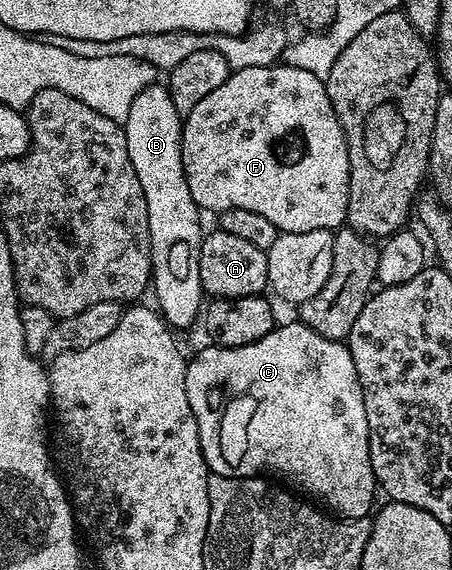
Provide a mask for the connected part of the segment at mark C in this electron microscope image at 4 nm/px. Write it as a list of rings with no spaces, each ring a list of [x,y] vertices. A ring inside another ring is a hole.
[[[300,321],[285,323],[282,327],[280,324],[274,326],[273,331],[267,333],[267,337],[259,337],[259,341],[251,345],[238,347],[205,345],[205,348],[194,359],[188,360],[185,369],[185,384],[187,385],[187,401],[191,405],[191,413],[199,429],[201,452],[212,474],[236,479],[252,479],[264,476],[266,474],[264,471],[274,471],[277,475],[285,475],[287,482],[294,483],[294,485],[289,485],[296,488],[302,496],[308,497],[314,504],[320,505],[326,512],[332,513],[342,521],[366,518],[374,510],[373,498],[379,495],[379,488],[375,473],[371,469],[367,409],[363,405],[363,389],[359,385],[359,373],[355,373],[355,361],[344,342],[323,337],[315,333],[315,329],[311,329]]]

